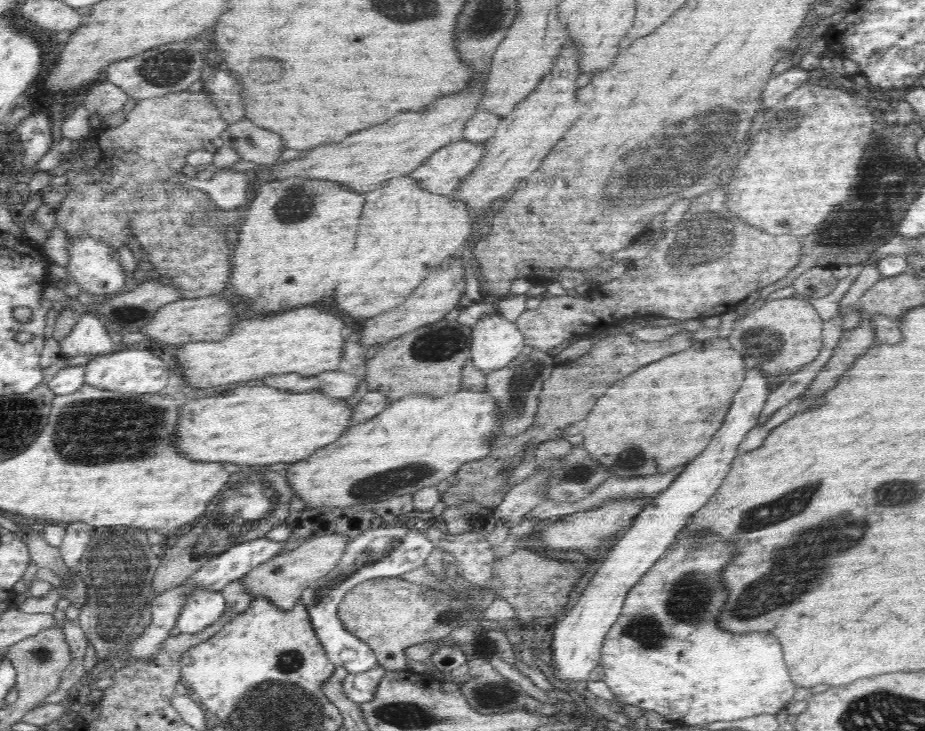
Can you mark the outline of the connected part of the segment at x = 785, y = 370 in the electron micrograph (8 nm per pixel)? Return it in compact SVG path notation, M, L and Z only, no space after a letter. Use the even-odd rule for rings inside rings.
M799 296L782 298L765 303L760 308L753 308L751 313L740 319L737 326L730 329L731 334L726 340L731 342L734 350L744 354L747 370L759 368L766 377L771 379L783 374L791 375L799 368L810 364L818 356L823 344L823 324L824 321L814 307L804 298Z

